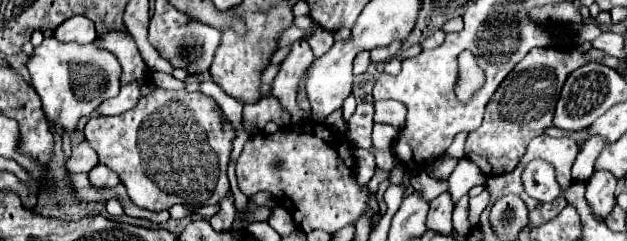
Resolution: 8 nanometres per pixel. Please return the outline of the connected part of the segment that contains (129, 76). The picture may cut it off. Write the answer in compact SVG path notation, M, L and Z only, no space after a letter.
M99 37L95 45L111 49L111 53L119 59L123 67L121 93L109 101L103 101L103 105L99 105L97 111L101 115L121 115L127 109L133 109L133 105L137 105L141 97L141 87L149 81L147 65L139 55L133 37Z

